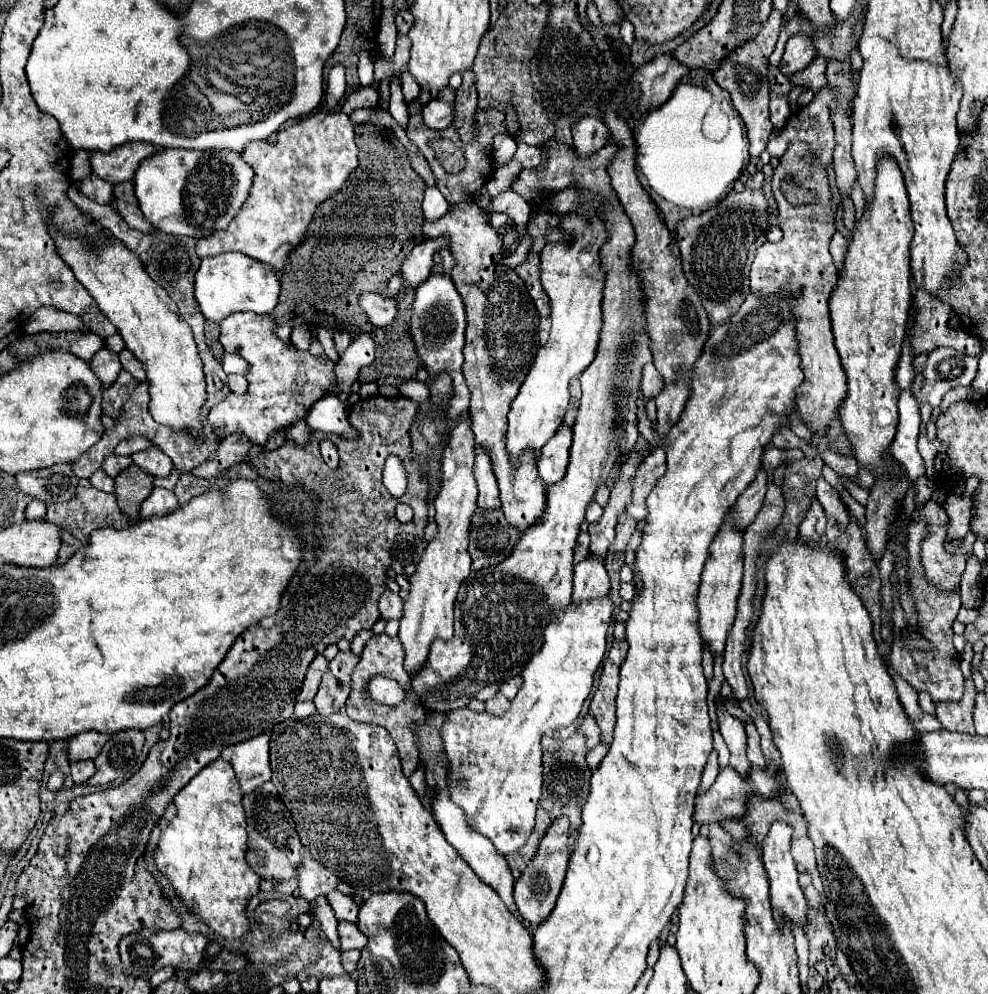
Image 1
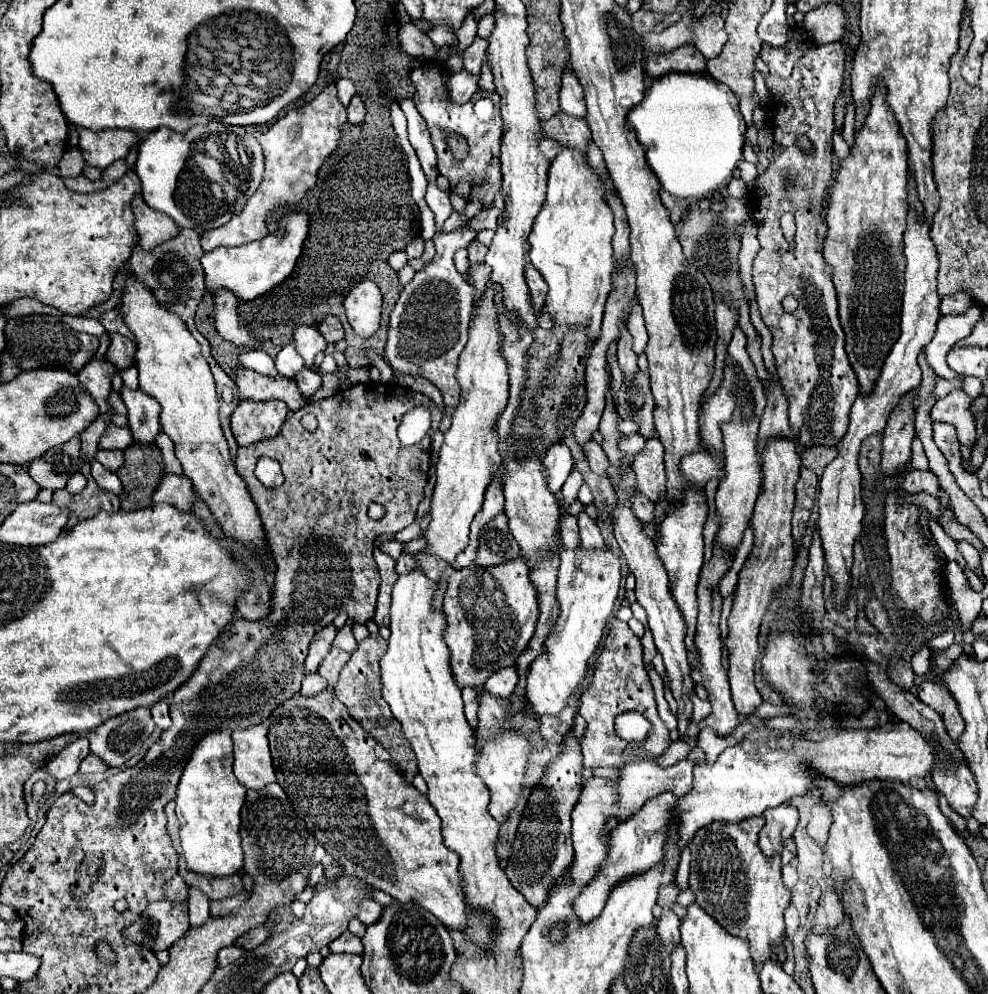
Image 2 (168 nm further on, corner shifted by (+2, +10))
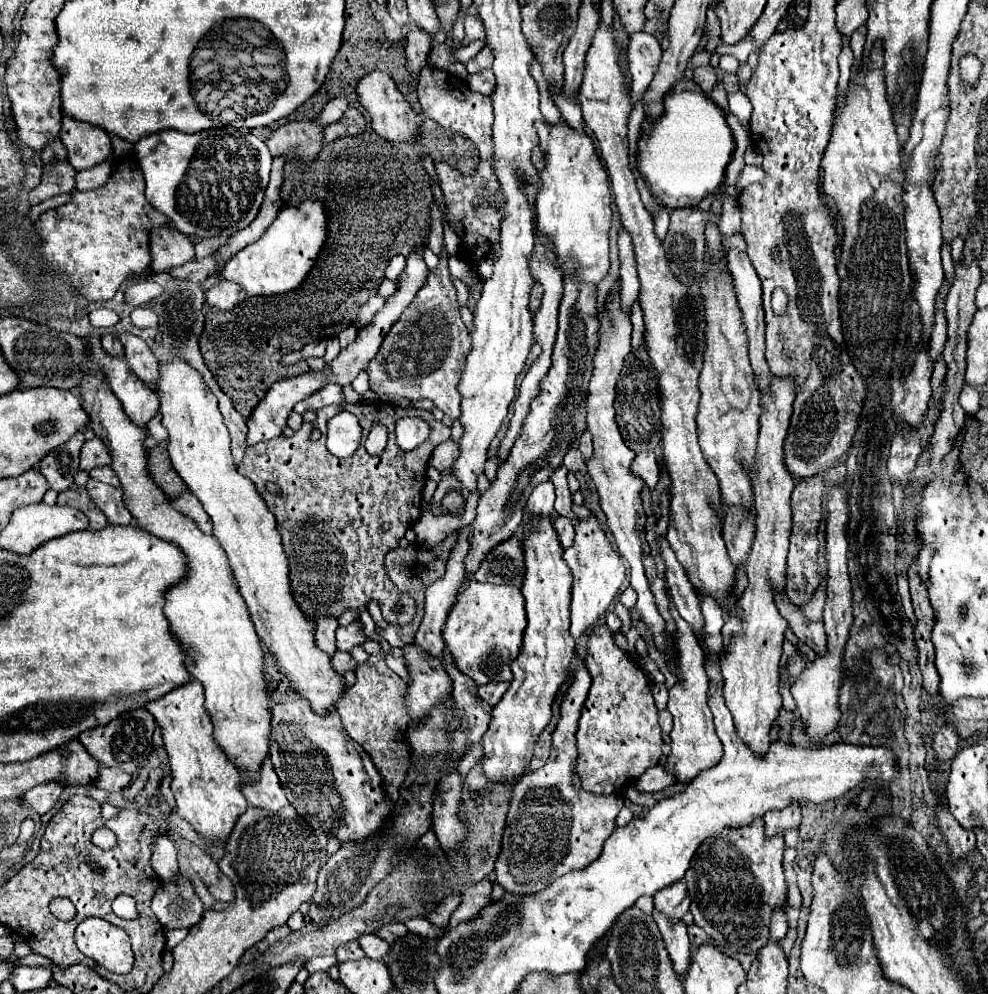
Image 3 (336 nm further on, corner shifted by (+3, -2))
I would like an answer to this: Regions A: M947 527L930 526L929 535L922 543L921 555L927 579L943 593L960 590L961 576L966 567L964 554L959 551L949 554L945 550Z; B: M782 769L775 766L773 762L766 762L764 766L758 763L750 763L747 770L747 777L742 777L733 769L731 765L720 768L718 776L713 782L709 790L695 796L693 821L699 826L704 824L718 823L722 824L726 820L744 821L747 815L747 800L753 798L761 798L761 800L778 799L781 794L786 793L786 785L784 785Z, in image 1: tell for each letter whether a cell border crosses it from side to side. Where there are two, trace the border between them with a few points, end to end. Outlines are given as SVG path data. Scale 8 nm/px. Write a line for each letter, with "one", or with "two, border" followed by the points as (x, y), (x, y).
A: one
B: one

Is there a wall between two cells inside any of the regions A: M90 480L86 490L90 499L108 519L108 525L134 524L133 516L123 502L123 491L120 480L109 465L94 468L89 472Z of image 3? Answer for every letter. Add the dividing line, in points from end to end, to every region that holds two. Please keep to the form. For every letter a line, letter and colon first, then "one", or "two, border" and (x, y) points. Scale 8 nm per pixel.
A: two, border (90, 478), (105, 483), (120, 487)

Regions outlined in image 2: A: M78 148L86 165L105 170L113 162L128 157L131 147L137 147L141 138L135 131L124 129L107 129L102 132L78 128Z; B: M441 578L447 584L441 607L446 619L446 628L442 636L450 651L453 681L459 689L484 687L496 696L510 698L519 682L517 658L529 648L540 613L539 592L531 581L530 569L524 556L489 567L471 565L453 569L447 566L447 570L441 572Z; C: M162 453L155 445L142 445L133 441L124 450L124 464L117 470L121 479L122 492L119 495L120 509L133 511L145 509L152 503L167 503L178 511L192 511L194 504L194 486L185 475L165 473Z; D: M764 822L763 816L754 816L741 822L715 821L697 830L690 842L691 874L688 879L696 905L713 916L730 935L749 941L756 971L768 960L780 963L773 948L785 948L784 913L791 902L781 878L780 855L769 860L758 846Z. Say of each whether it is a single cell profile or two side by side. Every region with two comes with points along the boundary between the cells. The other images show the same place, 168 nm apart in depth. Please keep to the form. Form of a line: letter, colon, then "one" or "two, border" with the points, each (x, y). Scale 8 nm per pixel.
A: one
B: two, border (515, 666), (506, 666), (498, 669), (484, 682), (484, 686)
C: two, border (164, 472), (151, 494), (152, 502)
D: one

